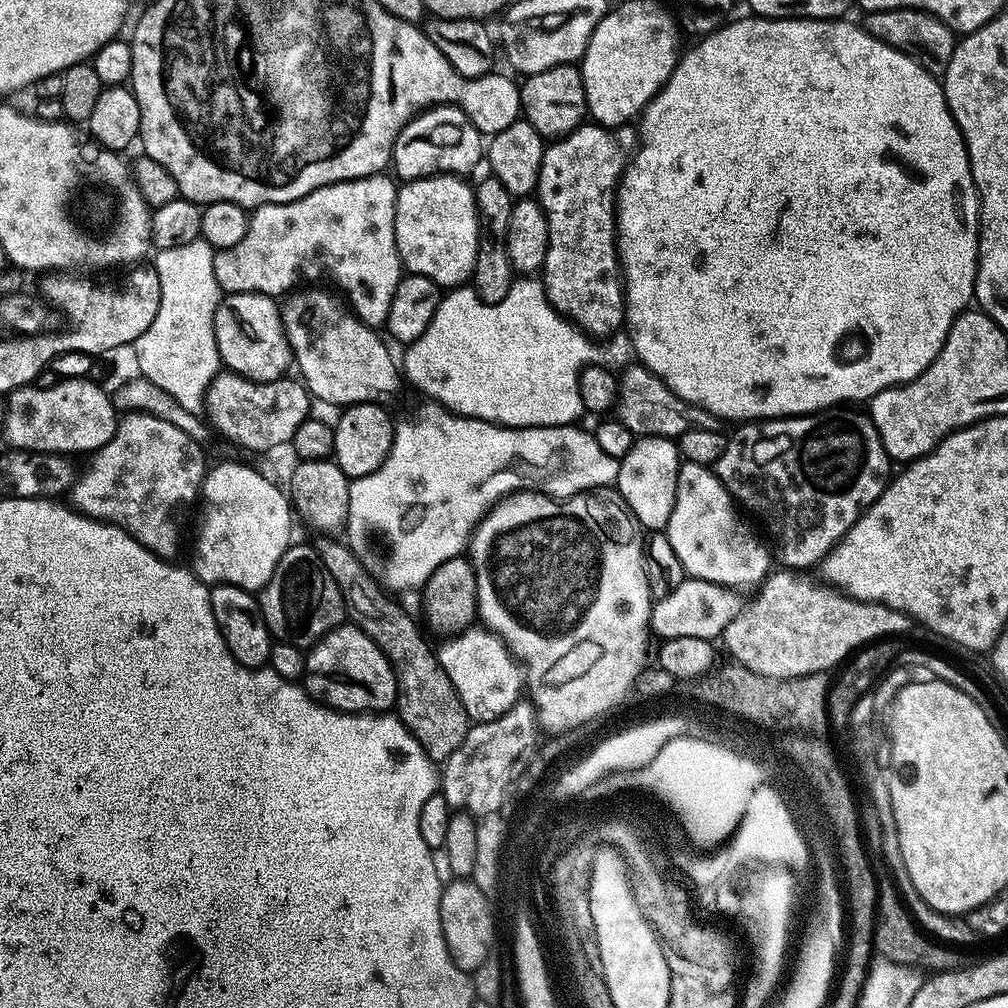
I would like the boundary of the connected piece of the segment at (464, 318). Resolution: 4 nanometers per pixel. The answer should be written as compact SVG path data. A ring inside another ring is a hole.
M516 278L513 279L512 285L510 286L510 294L506 294L506 298L502 298L502 302L498 302L497 304L485 304L483 300L480 299L480 295L477 294L476 289L471 286L457 286L451 291L447 293L441 299L440 305L438 306L438 310L434 314L434 318L430 322L430 326L426 326L426 330L423 334L419 336L417 340L414 341L413 344L407 345L406 351L408 352L404 356L404 364L402 360L402 372L406 377L407 383L408 380L413 384L414 387L417 388L420 392L425 392L428 395L427 399L429 401L435 402L439 407L446 408L450 412L456 413L457 416L469 416L470 418L474 418L475 420L485 420L486 422L490 422L491 424L500 424L503 428L545 428L546 426L562 426L563 424L575 425L577 423L576 420L579 416L583 417L585 415L584 411L584 403L582 402L582 394L580 393L580 371L589 364L593 363L594 356L592 356L592 344L593 341L589 339L585 333L581 332L579 328L576 327L575 324L572 323L571 320L564 319L563 316L560 315L559 312L554 310L554 306L548 301L548 295L544 293L543 283L539 279L536 278Z

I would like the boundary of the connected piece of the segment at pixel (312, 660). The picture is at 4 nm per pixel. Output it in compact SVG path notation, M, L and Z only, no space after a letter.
M351 622L326 633L312 645L302 677L302 687L314 700L337 712L384 714L396 702L396 675L382 650Z

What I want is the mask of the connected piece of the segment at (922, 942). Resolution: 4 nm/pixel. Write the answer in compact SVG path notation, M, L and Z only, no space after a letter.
M879 871L876 875L877 899L875 916L875 938L873 947L875 951L886 960L896 964L926 967L928 970L949 972L964 966L974 966L978 959L977 953L972 950L963 956L961 949L956 946L947 946L934 941L926 935L916 924L912 914L908 911L895 881L887 871Z

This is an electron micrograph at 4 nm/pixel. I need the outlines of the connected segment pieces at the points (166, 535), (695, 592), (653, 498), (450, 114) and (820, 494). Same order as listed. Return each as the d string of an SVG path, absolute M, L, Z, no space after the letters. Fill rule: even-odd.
M129 411L119 417L113 437L87 457L84 473L77 475L70 487L71 503L75 511L103 520L130 534L146 550L161 560L171 561L180 552L180 531L184 528L184 515L192 503L197 503L206 475L205 449L194 443L176 425L164 422L150 413Z
M685 578L678 587L670 594L659 597L652 605L651 631L660 635L664 640L674 638L702 638L703 640L715 641L723 637L726 626L738 618L738 614L744 609L745 601L740 600L741 593L734 588L728 588L725 584L715 584L705 580Z
M641 436L634 440L631 450L619 462L614 488L625 508L631 512L641 529L649 533L667 529L670 513L674 511L678 470L682 463L677 441L666 436Z
M437 106L413 116L401 130L392 147L390 168L401 181L407 182L427 176L468 174L464 172L474 171L476 163L479 160L481 163L485 156L485 137L470 122L466 113L455 106Z
M844 406L839 410L825 410L823 412L813 412L807 416L781 416L779 420L753 420L739 425L736 433L728 436L726 450L722 450L722 458L714 465L716 477L726 486L726 490L731 494L733 500L745 513L757 516L764 523L766 531L772 535L771 543L774 545L774 556L781 560L783 567L788 570L808 570L811 566L819 565L820 561L827 556L838 541L854 526L857 518L873 504L873 502L884 493L884 487L888 485L890 477L893 475L892 463L888 459L886 450L882 446L882 438L874 426L871 415L867 411L851 412L851 407Z

